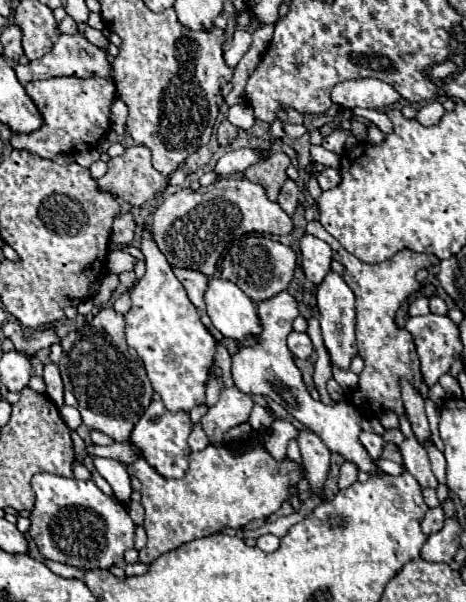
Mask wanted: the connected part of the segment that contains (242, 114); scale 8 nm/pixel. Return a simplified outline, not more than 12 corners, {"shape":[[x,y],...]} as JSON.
{"shape":[[248,103],[230,107],[228,121],[248,131],[254,125],[254,113]]}

